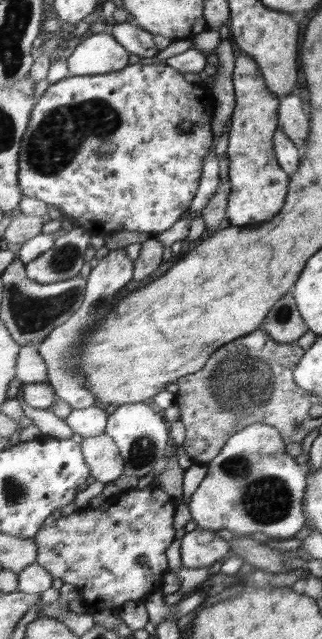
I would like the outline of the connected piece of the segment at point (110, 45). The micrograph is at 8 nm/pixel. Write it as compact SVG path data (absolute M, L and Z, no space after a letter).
M112 32L89 33L67 58L68 76L101 75L128 67L128 50Z

